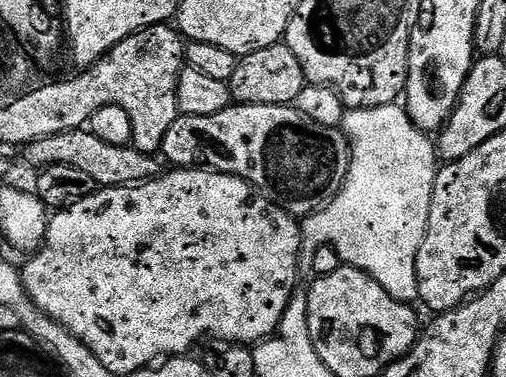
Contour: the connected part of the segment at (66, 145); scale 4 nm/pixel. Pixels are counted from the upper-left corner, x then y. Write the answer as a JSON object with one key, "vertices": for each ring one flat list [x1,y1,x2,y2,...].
{"vertices":[[84,127,73,129,70,132,57,133,51,137,39,138,24,149,31,163,37,164,38,169,47,168,51,164,63,166,79,166,101,188,124,188,130,184,142,184,144,180,152,180,158,175,158,157,148,152,141,152,132,146,110,146,100,138,95,138]]}

